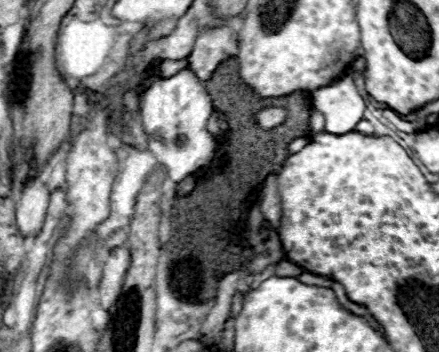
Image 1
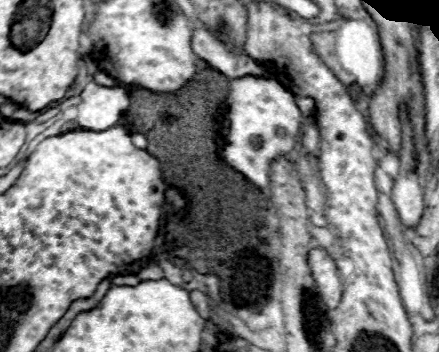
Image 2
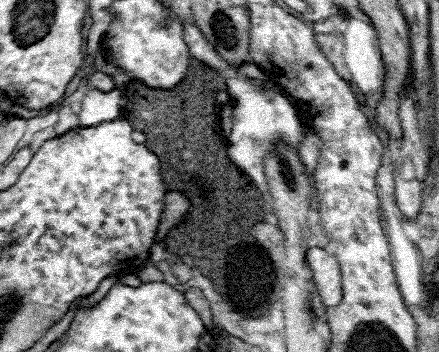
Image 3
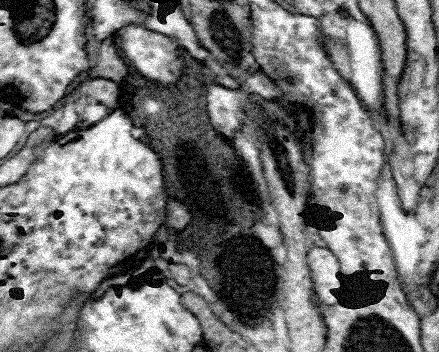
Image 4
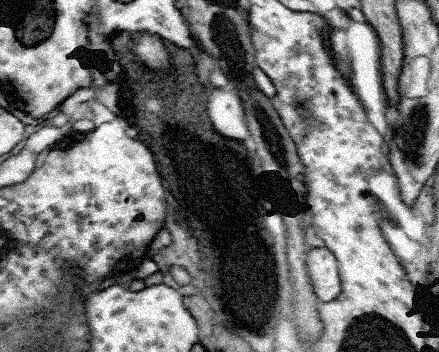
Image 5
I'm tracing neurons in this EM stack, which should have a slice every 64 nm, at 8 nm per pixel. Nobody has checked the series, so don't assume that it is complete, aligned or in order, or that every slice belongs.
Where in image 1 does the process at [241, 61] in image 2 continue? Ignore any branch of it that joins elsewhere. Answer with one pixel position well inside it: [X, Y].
[214, 45]

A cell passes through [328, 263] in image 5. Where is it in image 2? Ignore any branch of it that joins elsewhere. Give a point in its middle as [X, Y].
[323, 267]

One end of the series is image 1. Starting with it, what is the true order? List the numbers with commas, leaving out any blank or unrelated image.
1, 2, 3, 4, 5

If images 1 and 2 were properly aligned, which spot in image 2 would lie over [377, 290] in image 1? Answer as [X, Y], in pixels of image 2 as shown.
[61, 290]

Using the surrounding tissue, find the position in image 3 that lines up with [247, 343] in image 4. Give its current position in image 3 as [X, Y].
[247, 343]

